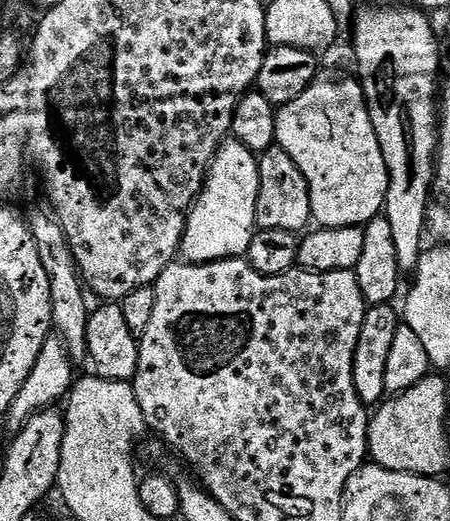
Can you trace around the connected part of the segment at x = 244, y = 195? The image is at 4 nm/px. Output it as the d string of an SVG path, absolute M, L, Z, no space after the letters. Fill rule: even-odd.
M233 136L227 137L214 153L206 173L202 191L194 200L194 207L186 218L182 237L181 257L188 262L219 262L225 258L243 257L250 247L252 236L256 233L256 196L260 196L259 155L254 154Z

